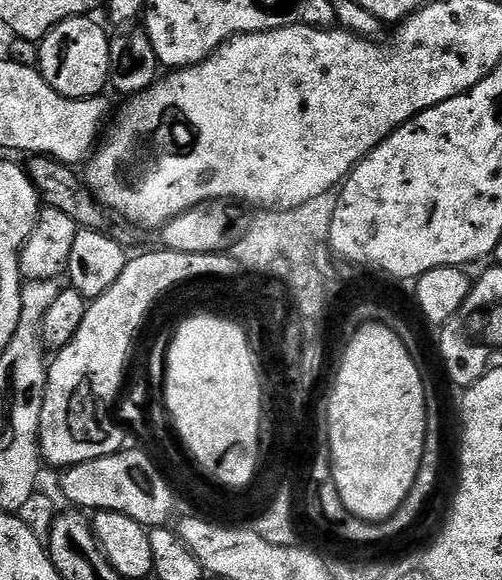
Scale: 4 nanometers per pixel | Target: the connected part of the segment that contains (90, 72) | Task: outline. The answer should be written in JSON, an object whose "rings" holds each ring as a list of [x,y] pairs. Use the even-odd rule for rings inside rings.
{"rings":[[[80,16],[52,26],[39,46],[39,73],[66,98],[94,98],[102,95],[103,89],[108,89],[112,39],[93,19],[91,16]]]}

